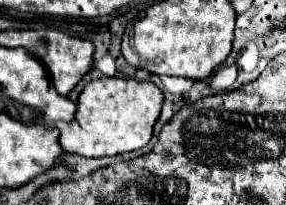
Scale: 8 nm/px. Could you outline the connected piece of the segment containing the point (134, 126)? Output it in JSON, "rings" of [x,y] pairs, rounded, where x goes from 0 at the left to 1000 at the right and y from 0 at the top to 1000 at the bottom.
{"rings":[[[430,371],[325,390],[276,468],[262,585],[213,595],[213,722],[234,751],[276,751],[297,771],[409,761],[486,732],[528,683],[563,517],[570,449],[521,390],[486,400]]]}

